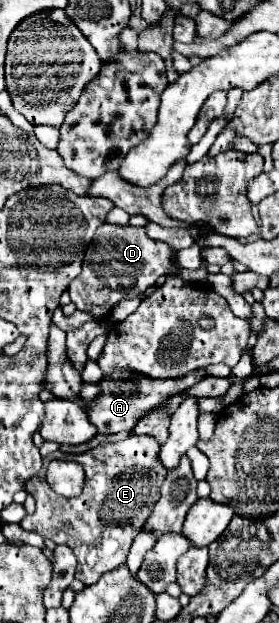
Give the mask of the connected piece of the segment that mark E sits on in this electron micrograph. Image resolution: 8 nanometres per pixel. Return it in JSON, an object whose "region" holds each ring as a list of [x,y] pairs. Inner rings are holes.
{"region":[[[130,435],[118,443],[104,443],[80,455],[68,455],[62,451],[43,458],[42,471],[26,481],[24,491],[36,499],[36,513],[26,515],[20,521],[22,529],[34,531],[44,539],[52,539],[56,545],[70,545],[78,557],[76,579],[84,585],[96,583],[102,573],[116,569],[126,563],[128,549],[136,535],[142,531],[146,517],[152,513],[160,485],[166,477],[166,467],[158,461],[160,445],[150,435]],[[52,459],[78,461],[86,471],[86,483],[80,497],[58,501],[58,495],[46,483],[46,467]]]}

